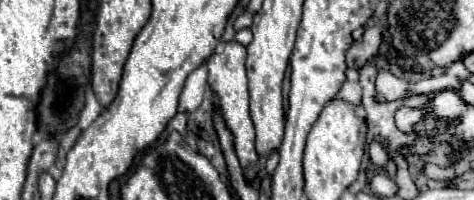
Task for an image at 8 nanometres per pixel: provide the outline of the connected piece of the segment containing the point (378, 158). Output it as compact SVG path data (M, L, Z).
M376 141L370 143L370 159L372 159L374 165L386 165L386 161L388 161L386 151Z

